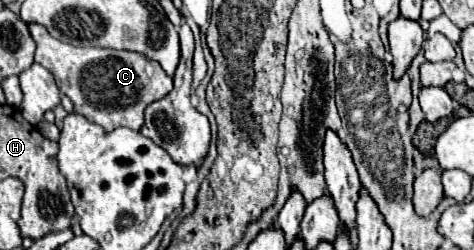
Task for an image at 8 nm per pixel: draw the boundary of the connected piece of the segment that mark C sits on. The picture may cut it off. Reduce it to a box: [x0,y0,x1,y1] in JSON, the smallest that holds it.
[28,24,172,132]

